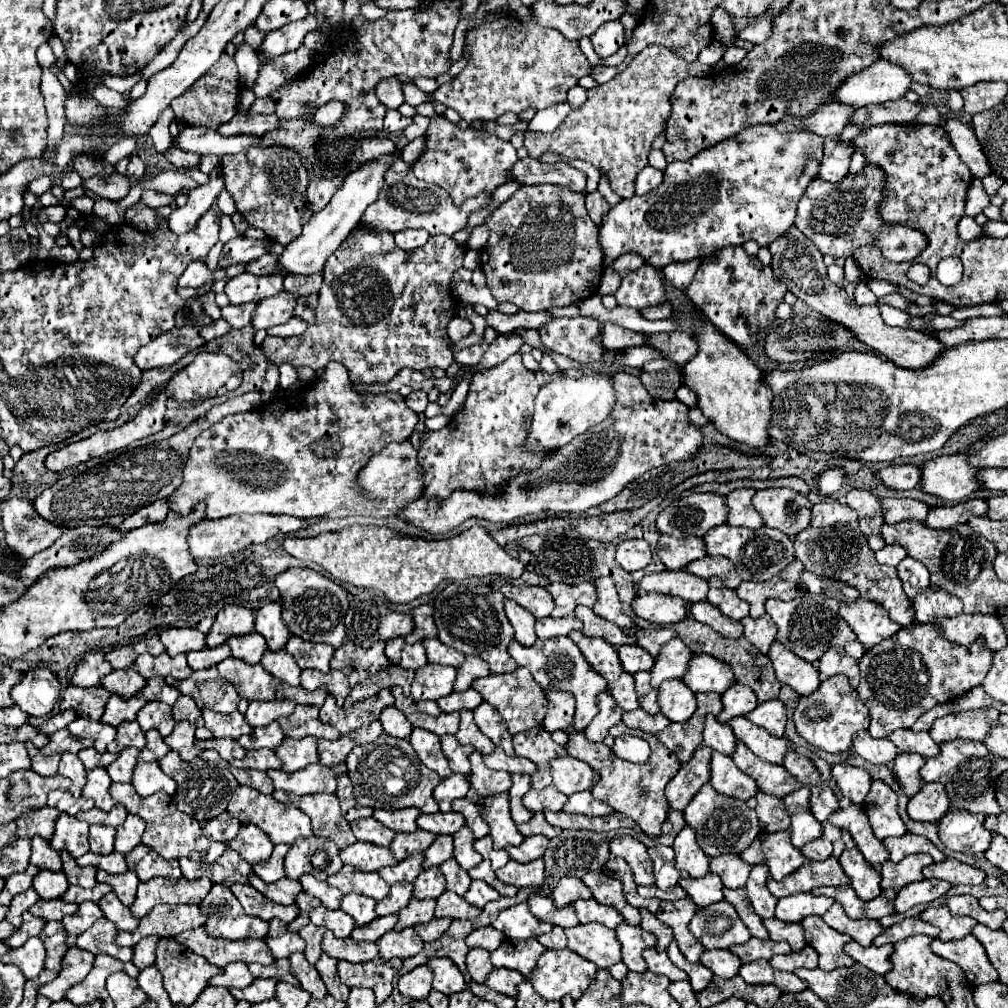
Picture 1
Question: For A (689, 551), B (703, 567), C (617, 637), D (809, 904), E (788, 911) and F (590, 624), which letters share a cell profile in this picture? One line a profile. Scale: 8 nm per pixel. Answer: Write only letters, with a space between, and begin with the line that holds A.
A
B
C F
D E

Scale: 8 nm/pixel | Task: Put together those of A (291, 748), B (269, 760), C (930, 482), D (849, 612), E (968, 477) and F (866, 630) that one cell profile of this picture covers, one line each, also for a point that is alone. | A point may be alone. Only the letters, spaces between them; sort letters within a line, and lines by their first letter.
A
B
C E
D F

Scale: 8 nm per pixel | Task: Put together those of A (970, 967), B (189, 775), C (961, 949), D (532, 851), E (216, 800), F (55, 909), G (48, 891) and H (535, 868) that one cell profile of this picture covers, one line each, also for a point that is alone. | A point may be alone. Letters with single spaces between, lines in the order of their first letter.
A C
B E
D
F
G
H

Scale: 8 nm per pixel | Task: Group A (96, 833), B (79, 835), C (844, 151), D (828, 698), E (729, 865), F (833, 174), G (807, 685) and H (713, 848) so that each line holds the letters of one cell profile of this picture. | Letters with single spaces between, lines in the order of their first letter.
A
B
C F
D
E
G
H

